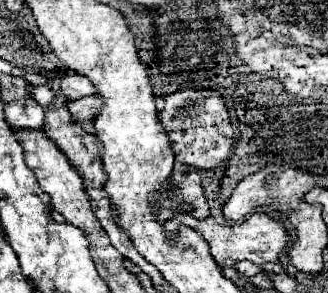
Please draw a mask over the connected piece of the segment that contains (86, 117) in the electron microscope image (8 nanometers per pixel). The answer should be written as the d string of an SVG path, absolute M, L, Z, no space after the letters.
M93 95L93 97L83 97L83 99L71 101L71 103L67 105L69 113L73 115L73 119L79 121L83 129L94 136L96 132L93 119L95 119L95 115L99 115L101 107L103 107L103 99L97 97L97 95Z

